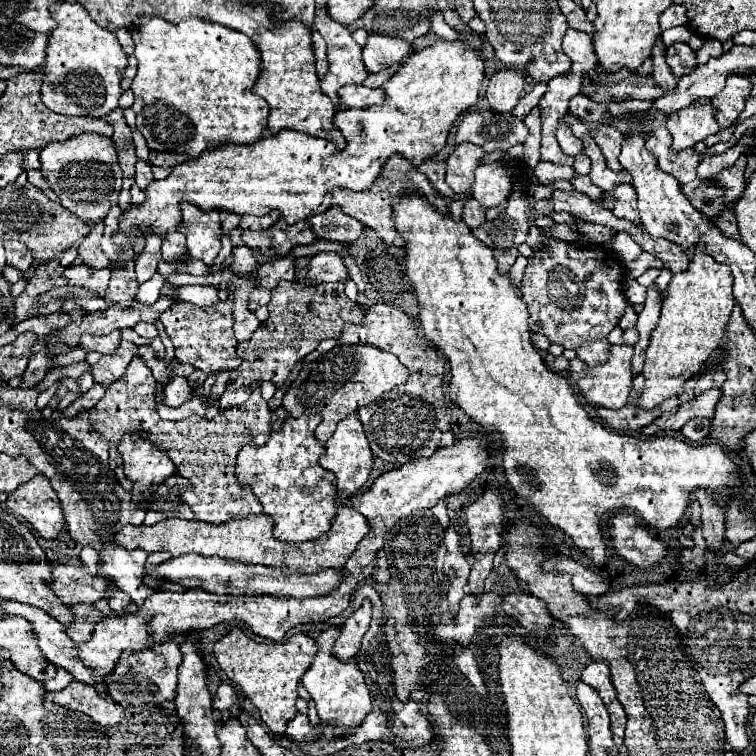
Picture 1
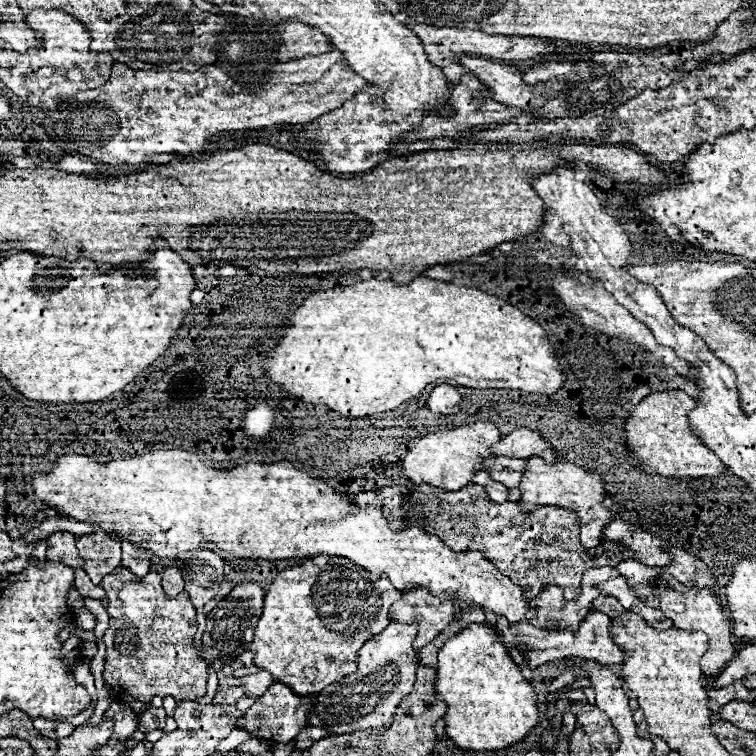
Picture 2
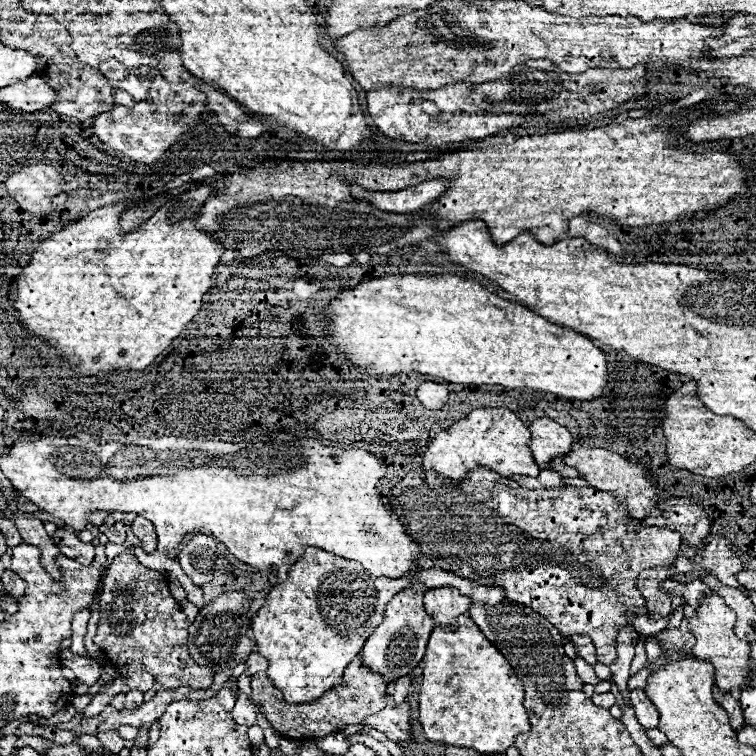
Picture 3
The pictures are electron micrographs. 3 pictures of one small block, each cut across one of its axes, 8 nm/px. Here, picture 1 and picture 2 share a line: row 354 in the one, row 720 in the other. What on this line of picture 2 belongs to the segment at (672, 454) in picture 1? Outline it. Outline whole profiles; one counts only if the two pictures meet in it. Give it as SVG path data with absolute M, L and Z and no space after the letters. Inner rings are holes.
M470 624L450 638L438 652L436 698L448 704L446 734L464 750L502 750L528 736L538 726L534 686L522 678L518 664L512 660L494 628Z

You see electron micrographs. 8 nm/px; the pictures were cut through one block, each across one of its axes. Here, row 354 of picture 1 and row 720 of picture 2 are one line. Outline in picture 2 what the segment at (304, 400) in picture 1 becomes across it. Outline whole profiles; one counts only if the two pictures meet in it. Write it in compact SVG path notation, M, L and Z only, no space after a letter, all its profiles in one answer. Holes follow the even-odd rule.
M390 622L386 630L368 640L358 652L358 670L330 686L326 686L314 704L314 714L324 724L328 736L354 734L356 730L384 732L394 722L400 702L410 694L416 680L418 656L412 648L416 624Z

